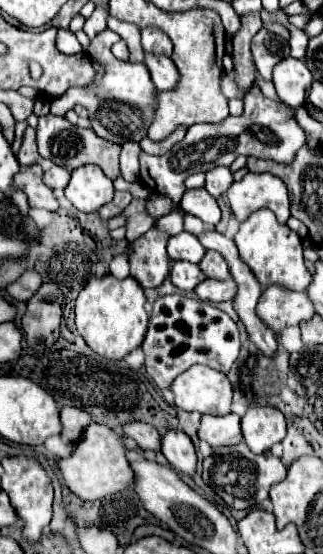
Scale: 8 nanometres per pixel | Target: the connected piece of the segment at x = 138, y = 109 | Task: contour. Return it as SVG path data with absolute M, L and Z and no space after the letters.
M105 33L91 39L87 53L105 65L105 69L107 69L105 77L99 83L95 83L91 89L73 87L59 99L53 99L50 102L50 113L63 117L69 109L75 107L75 103L81 103L83 107L89 109L89 119L93 123L93 131L99 137L119 143L119 145L129 139L141 141L147 135L147 129L153 119L157 89L149 77L149 69L145 63L129 63L129 61L115 59L111 53L113 41L109 41L109 37L107 39L103 39L103 37L105 37Z

